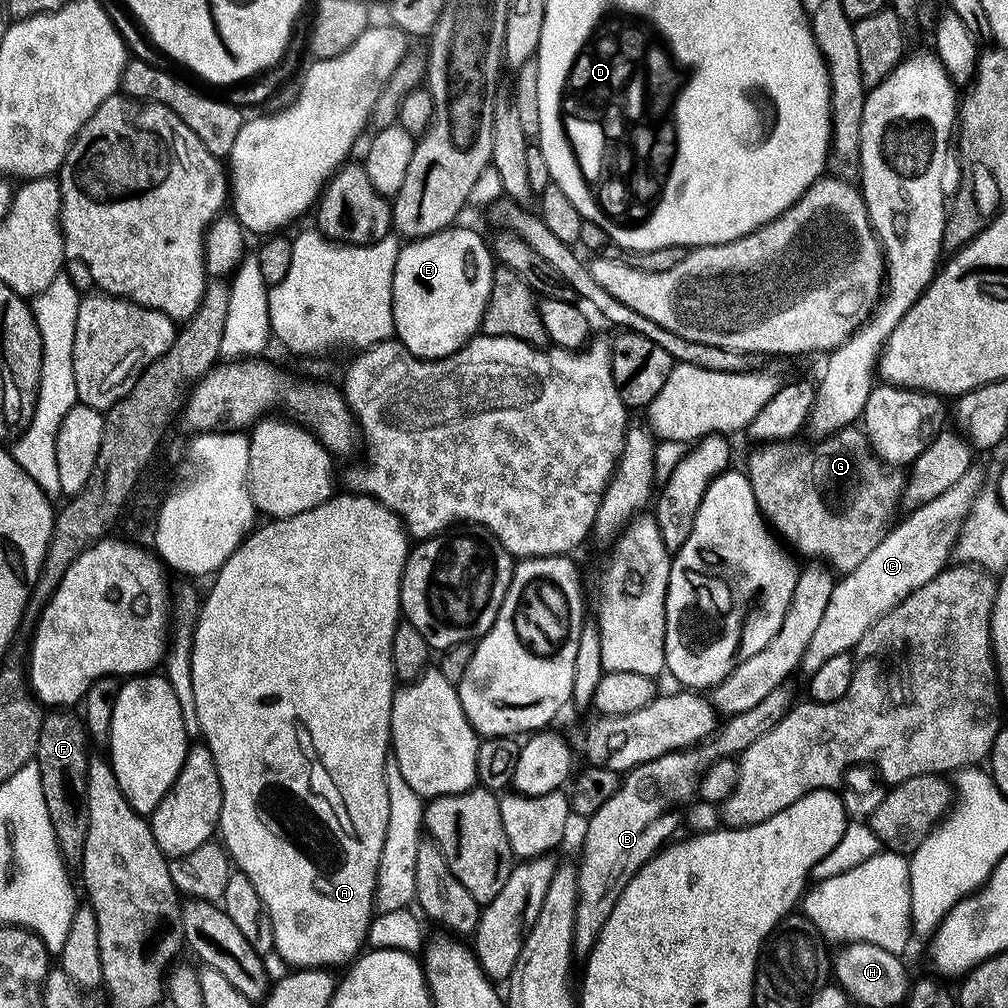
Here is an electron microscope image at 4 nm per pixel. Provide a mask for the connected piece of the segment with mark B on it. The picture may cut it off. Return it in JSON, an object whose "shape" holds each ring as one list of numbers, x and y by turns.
{"shape":[[782,683,758,706,729,715,728,720,699,746,667,752,650,762,640,764,621,779,617,788,592,816,587,817,588,829,584,832,584,857,578,860,578,894,574,914,574,938,572,950,577,957,587,957,606,926,606,918,618,906,622,890,638,874,638,870,651,860,677,835,676,827,685,819,685,811,698,792,698,785,705,772,716,760,739,757,762,734,766,734,782,718,794,703,787,683]]}

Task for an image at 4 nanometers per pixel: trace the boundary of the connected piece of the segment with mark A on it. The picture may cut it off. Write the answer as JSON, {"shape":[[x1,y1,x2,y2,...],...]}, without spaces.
{"shape":[[333,494,326,502,314,506,314,510,306,510,302,514,294,514,285,520,272,520,264,522,255,530,245,536,243,542,236,548,234,554,221,566,220,571,215,573,211,581,212,589,208,597,203,597,200,614,196,617,196,631,192,633,192,685,194,686,194,702,198,710,198,722,200,723,200,736,203,743,208,745,210,754,218,766,218,778,222,782,222,814,220,815,220,826,218,829,219,839,228,850,229,857,246,878,250,878,254,890,258,890,258,898,262,898,264,908,268,911,268,917,272,923,274,934,274,952,293,969,297,968,327,968,336,970,339,964,347,965,349,962,361,955,364,942,369,939,370,925,374,917,374,901,376,899,376,879,378,878,379,859,382,858,383,844,386,842,387,823,389,821,389,791,386,782,386,764,390,757,390,745,392,742,392,699,396,696,398,681,394,662,392,661,392,647,394,646,394,634,397,624,401,623,402,613,400,610,400,579,404,573,404,563,408,561,410,551,410,537,404,527,403,520,395,516,382,502,378,502,369,496,357,496,355,494]]}

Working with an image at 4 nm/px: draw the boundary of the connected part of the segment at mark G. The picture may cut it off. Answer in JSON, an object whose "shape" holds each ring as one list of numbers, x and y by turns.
{"shape":[[856,426,823,437,813,448,792,446,788,442,760,444,748,456,746,475,760,513,802,555,817,556,836,574,854,570,888,533,888,519,904,499,905,473,885,464]]}

